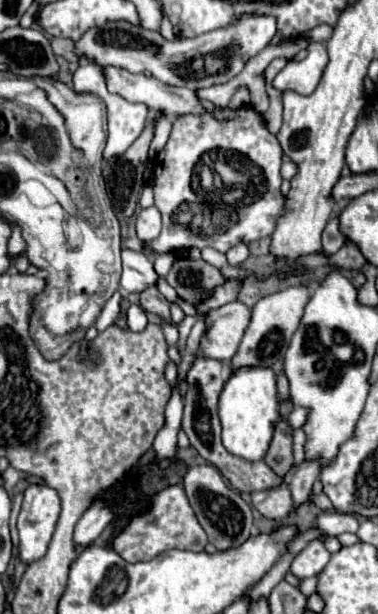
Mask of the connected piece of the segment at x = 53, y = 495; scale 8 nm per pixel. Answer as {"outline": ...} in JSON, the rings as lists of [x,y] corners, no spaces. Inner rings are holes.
{"outline":[[[44,483],[26,487],[22,509],[18,515],[20,559],[24,563],[32,563],[46,555],[58,515],[60,497],[56,489]]]}

